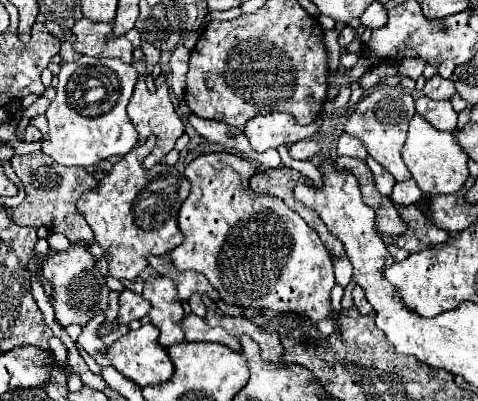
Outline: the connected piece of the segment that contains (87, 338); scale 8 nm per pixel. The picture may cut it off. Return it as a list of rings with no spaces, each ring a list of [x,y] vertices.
[[[97,314],[97,316],[83,328],[77,344],[79,344],[83,350],[87,350],[87,352],[95,358],[97,364],[109,366],[111,360],[105,356],[105,344],[103,344],[103,342],[97,338],[97,334],[95,334],[95,330],[99,328],[99,324],[101,324],[103,320],[105,320],[105,314]]]

